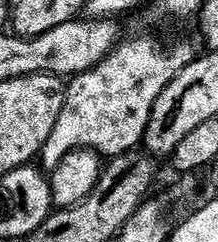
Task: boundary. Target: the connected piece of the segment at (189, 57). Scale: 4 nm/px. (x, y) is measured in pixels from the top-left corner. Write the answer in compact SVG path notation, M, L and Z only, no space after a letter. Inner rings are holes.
M138 35L132 39L123 38L106 59L69 80L64 108L57 118L51 136L42 146L41 166L51 171L56 165L60 165L60 161L68 153L77 150L89 149L103 157L117 157L133 152L133 147L143 142L157 99L164 93L165 87L195 58L196 52L190 43L159 42L150 35Z

